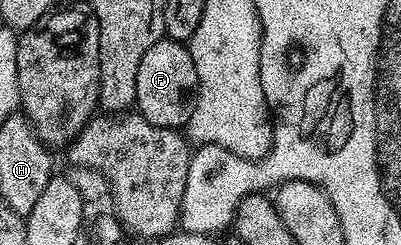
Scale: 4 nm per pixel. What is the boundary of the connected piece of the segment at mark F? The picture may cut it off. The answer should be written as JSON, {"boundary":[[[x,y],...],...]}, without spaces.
{"boundary":[[[171,39],[154,43],[138,66],[138,91],[135,108],[154,127],[183,130],[192,117],[192,106],[198,88],[198,71],[187,44]]]}

